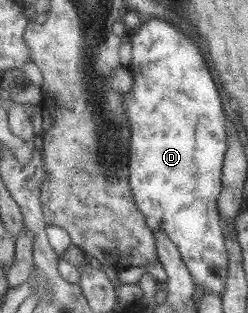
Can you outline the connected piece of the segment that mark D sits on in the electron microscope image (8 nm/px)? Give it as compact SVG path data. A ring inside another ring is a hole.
M158 17L150 18L144 21L144 24L131 34L133 39L133 60L130 65L132 73L135 75L135 87L133 91L128 91L123 94L127 103L127 110L132 124L132 143L131 143L131 186L135 195L136 203L139 208L145 213L148 219L155 220L160 228L172 239L172 242L179 248L188 270L194 276L196 284L199 288L204 288L206 294L220 294L223 296L228 282L228 266L230 266L230 254L226 245L224 231L222 231L222 220L220 220L219 197L223 190L223 167L225 155L229 148L229 143L226 143L228 131L226 131L226 113L224 113L224 101L220 95L220 89L216 85L216 79L204 59L202 49L198 47L198 43L194 43L192 37L188 37L180 27L160 19Z

